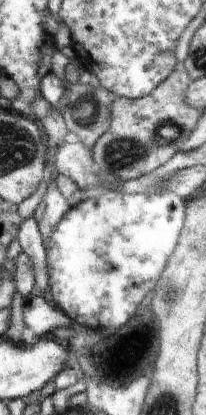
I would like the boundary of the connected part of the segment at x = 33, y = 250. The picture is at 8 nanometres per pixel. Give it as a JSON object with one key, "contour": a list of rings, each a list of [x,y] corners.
{"contour":[[[34,217],[24,219],[17,238],[22,252],[26,253],[32,260],[36,288],[40,292],[46,293],[49,288],[46,248],[36,221]]]}

